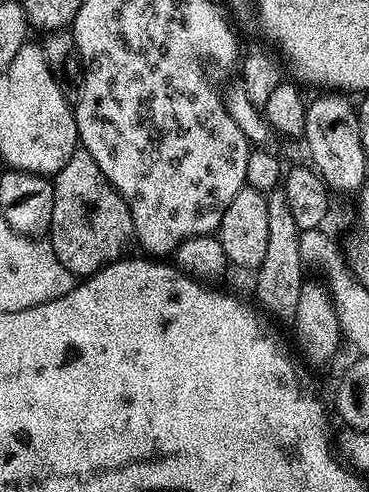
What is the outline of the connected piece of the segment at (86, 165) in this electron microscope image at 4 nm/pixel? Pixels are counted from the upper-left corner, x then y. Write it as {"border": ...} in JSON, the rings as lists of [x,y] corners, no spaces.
{"border":[[[80,146],[75,149],[69,162],[65,162],[65,166],[61,166],[61,170],[55,173],[53,183],[55,193],[49,242],[61,266],[65,266],[65,270],[69,270],[76,278],[86,278],[120,259],[124,255],[123,247],[129,242],[132,243],[135,227],[129,206],[123,201],[123,195],[107,181],[101,166],[97,166],[97,162],[93,162],[93,158]]]}

